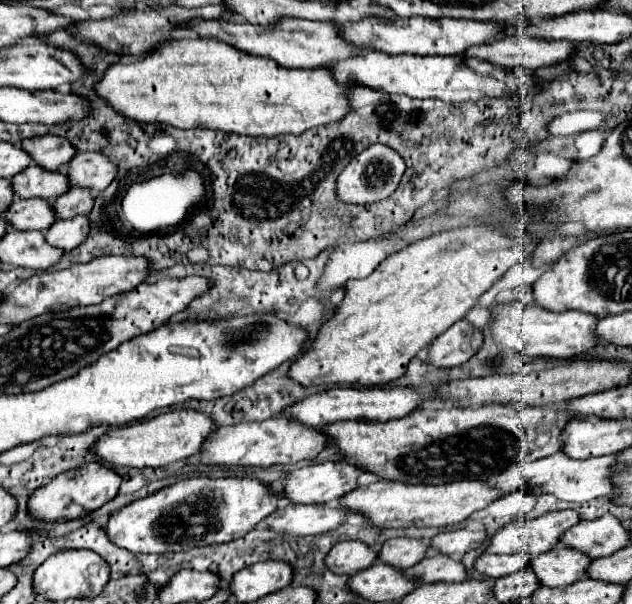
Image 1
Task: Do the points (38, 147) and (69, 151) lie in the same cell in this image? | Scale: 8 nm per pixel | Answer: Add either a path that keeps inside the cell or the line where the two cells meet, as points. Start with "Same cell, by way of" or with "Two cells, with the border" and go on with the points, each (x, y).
Same cell, by way of (42, 157)

